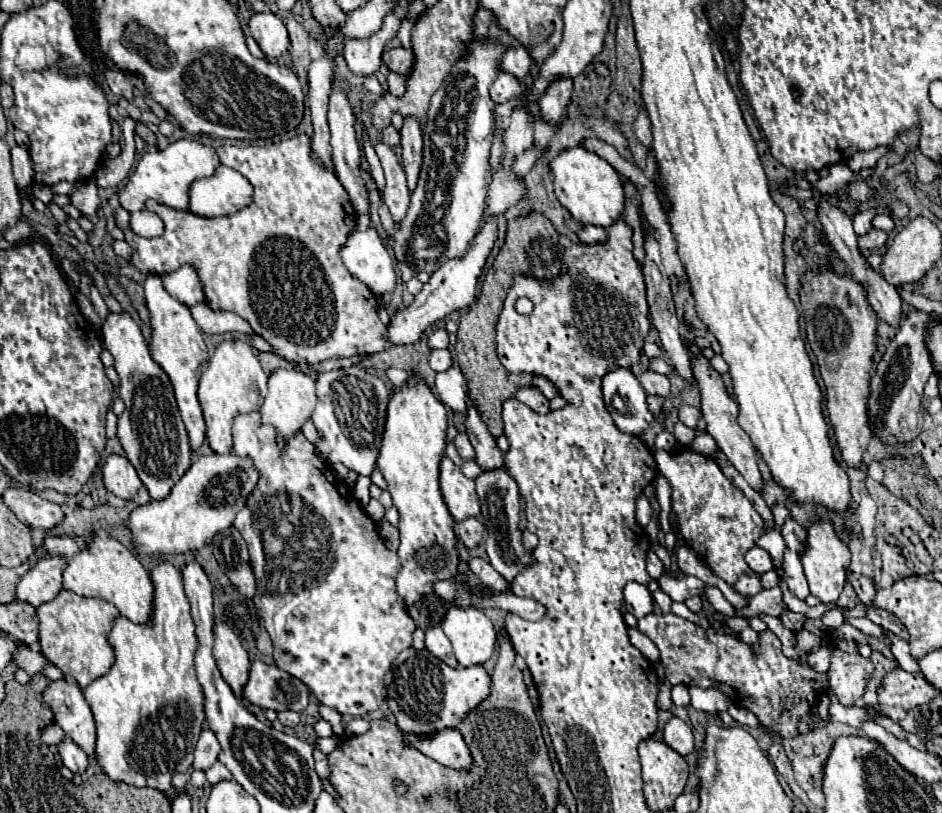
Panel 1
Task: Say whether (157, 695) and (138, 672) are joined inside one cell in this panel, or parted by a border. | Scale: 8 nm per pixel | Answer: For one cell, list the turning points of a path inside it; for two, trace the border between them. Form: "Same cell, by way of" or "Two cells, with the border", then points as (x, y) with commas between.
Same cell, by way of (154, 688)

